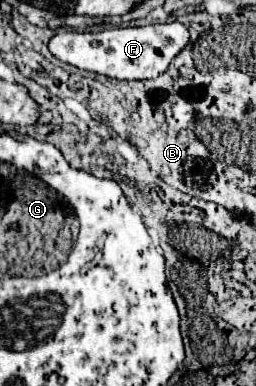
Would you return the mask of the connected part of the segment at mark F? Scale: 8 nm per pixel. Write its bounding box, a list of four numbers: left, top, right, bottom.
[48,24,190,80]

